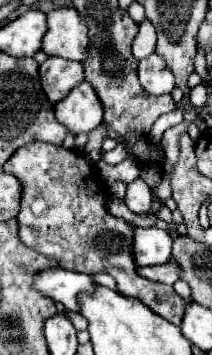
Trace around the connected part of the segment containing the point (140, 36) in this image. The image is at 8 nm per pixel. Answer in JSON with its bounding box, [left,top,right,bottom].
[133,18,157,58]

